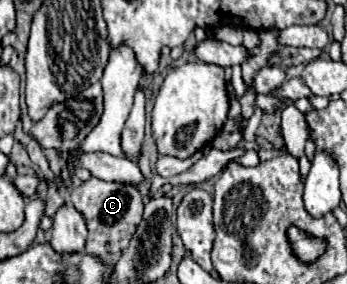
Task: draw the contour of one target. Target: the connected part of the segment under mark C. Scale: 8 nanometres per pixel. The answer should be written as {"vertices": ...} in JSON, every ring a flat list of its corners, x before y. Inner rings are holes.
{"vertices":[[94,176,76,186,70,194,70,200,76,206,76,210,86,218,88,224,86,252,94,256,106,256,110,252,122,252,124,248,128,248,130,238,134,236,144,214,144,196,140,194,138,186,106,182]]}

